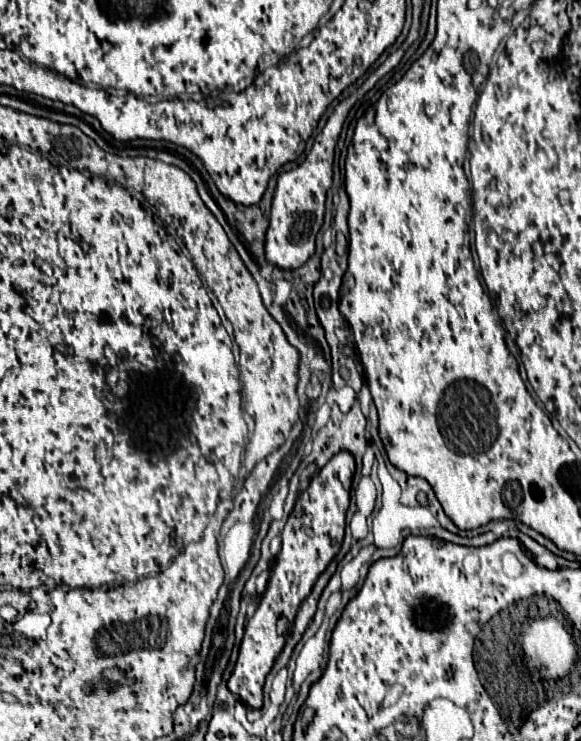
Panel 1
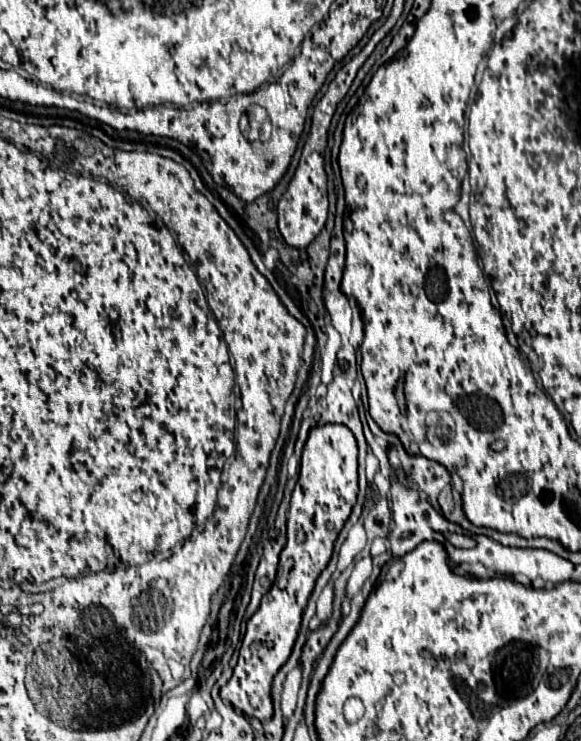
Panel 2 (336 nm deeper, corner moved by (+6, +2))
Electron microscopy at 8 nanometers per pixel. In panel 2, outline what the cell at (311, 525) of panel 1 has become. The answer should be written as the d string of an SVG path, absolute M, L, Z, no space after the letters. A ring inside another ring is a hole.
M325 424L313 428L303 448L299 480L291 496L287 544L281 552L281 566L287 558L293 558L293 566L287 572L285 586L279 588L273 584L271 590L263 596L259 610L247 620L247 632L239 650L239 662L233 668L231 680L221 688L221 698L251 718L269 720L273 716L273 676L283 666L283 662L287 662L293 650L303 608L307 606L307 598L315 586L317 576L325 570L333 554L333 544L353 510L357 490L357 440L353 432L341 424ZM297 530L305 532L305 542L301 544L295 542Z

